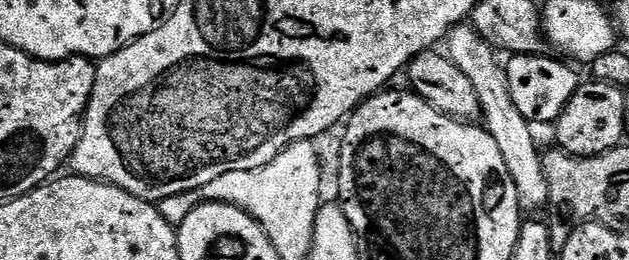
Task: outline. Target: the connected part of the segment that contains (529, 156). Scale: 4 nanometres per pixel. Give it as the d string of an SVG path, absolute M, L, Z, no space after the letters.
M472 24L456 25L447 38L447 55L471 84L475 87L475 95L479 95L481 108L480 120L483 127L499 143L499 151L503 154L503 163L507 163L507 171L511 171L511 183L515 183L515 195L519 195L519 203L526 214L533 215L536 209L549 205L547 195L547 178L543 176L542 150L537 149L537 141L533 138L534 126L515 107L515 99L511 99L509 75L504 64L497 62L498 50L491 46L474 31Z

